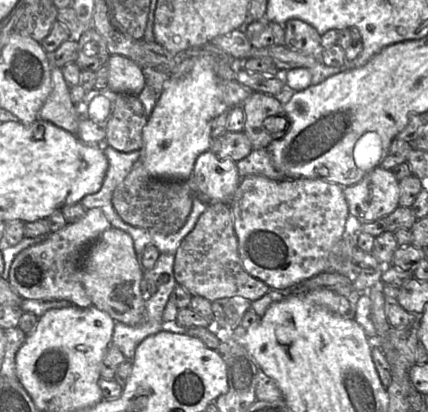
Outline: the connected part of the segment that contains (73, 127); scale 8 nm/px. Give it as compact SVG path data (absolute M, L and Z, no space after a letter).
M51 67L51 91L43 104L39 118L77 135L78 119L62 68Z

